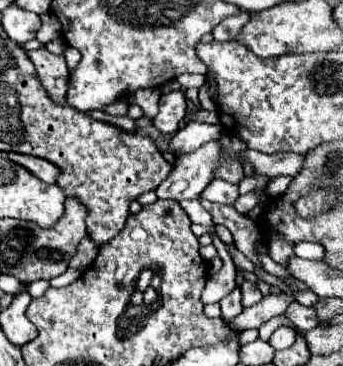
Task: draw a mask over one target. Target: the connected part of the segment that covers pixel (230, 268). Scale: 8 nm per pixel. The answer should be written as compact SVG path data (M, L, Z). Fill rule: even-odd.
M215 233L213 235L213 245L217 247L219 251L219 257L223 259L223 267L219 269L219 273L211 275L207 279L207 285L203 289L203 297L201 301L203 303L219 303L227 293L231 293L235 289L235 265L233 265L233 259L229 255L229 251L225 249L225 245L219 241L219 237Z

